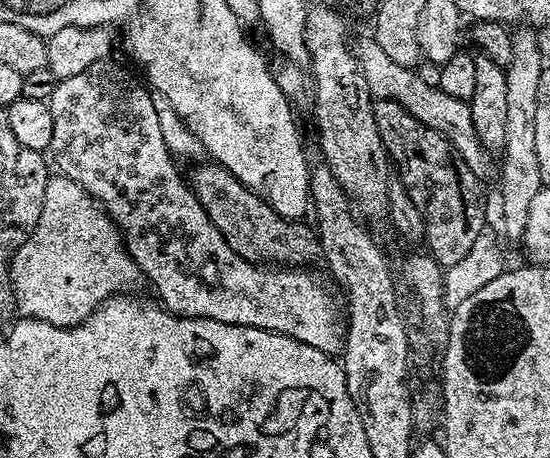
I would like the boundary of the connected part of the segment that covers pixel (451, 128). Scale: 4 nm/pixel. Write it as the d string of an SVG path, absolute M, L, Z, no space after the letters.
M373 39L357 42L356 56L358 66L362 69L362 74L366 76L366 82L370 88L371 98L379 101L395 101L404 107L420 123L424 123L432 131L444 135L449 139L450 145L468 163L468 167L480 179L495 176L496 161L492 158L491 150L482 144L480 135L476 133L476 127L472 125L472 111L469 101L455 99L438 87L428 87L420 75L408 67L400 67L400 63L394 62L391 57Z

